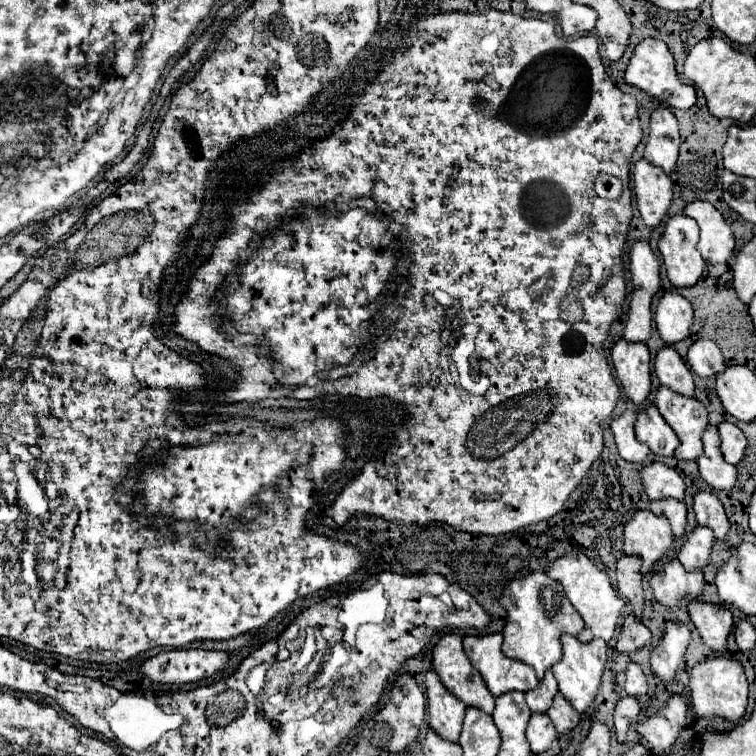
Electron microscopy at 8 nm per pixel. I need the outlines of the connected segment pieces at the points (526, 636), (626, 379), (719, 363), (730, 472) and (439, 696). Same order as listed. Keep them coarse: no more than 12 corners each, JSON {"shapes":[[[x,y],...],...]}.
{"shapes":[[[546,572],[510,580],[502,652],[538,678],[584,620]],[[618,340],[612,364],[626,396],[650,394],[646,344]],[[696,340],[686,356],[690,368],[710,378],[724,358],[712,340]],[[716,426],[702,434],[696,460],[714,490],[732,490],[736,468],[722,460]],[[426,672],[430,726],[458,740],[466,706]]]}

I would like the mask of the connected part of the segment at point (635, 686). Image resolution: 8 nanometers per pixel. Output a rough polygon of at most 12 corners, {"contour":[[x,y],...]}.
{"contour":[[636,662],[626,668],[626,694],[642,696],[648,684]]}

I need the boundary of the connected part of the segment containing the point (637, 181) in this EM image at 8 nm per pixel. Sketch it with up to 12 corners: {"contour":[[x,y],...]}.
{"contour":[[640,158],[632,172],[636,208],[656,228],[672,202],[672,180]]}

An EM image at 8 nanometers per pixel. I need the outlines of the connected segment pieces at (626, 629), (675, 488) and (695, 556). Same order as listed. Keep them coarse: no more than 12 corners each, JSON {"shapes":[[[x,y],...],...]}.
{"shapes":[[[634,616],[624,618],[616,648],[634,652],[648,646],[650,630]],[[662,462],[640,470],[650,500],[684,500],[684,482]],[[706,526],[686,534],[678,560],[686,570],[702,570],[714,534]]]}

